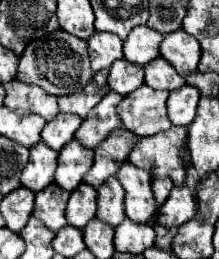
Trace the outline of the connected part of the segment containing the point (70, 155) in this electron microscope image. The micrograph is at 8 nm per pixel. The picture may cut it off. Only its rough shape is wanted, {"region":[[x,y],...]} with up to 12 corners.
{"region":[[71,140],[59,150],[55,182],[75,190],[93,150]]}

